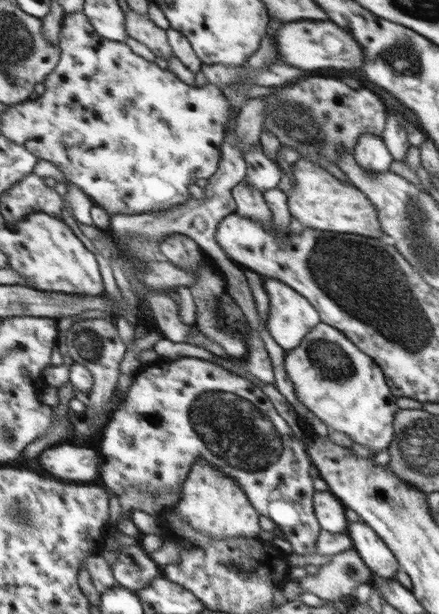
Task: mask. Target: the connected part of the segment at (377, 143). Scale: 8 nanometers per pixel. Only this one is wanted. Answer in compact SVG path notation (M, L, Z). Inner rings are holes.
M363 133L353 153L354 159L364 171L386 173L392 165L392 157L386 146L382 139L373 133Z

